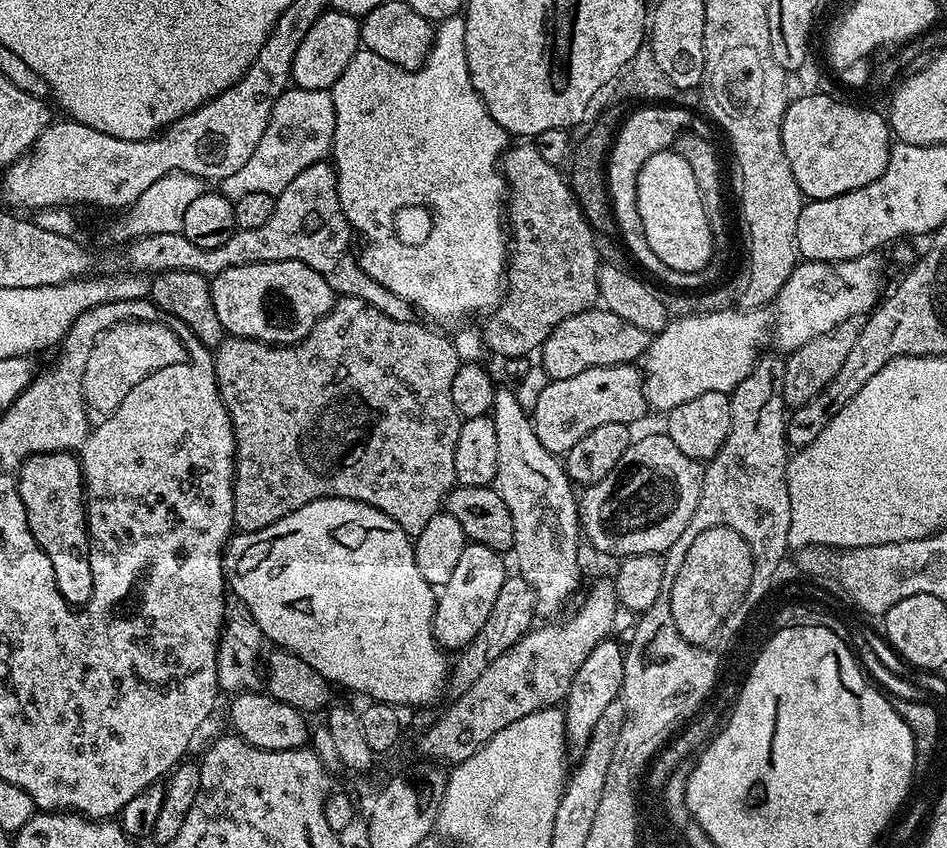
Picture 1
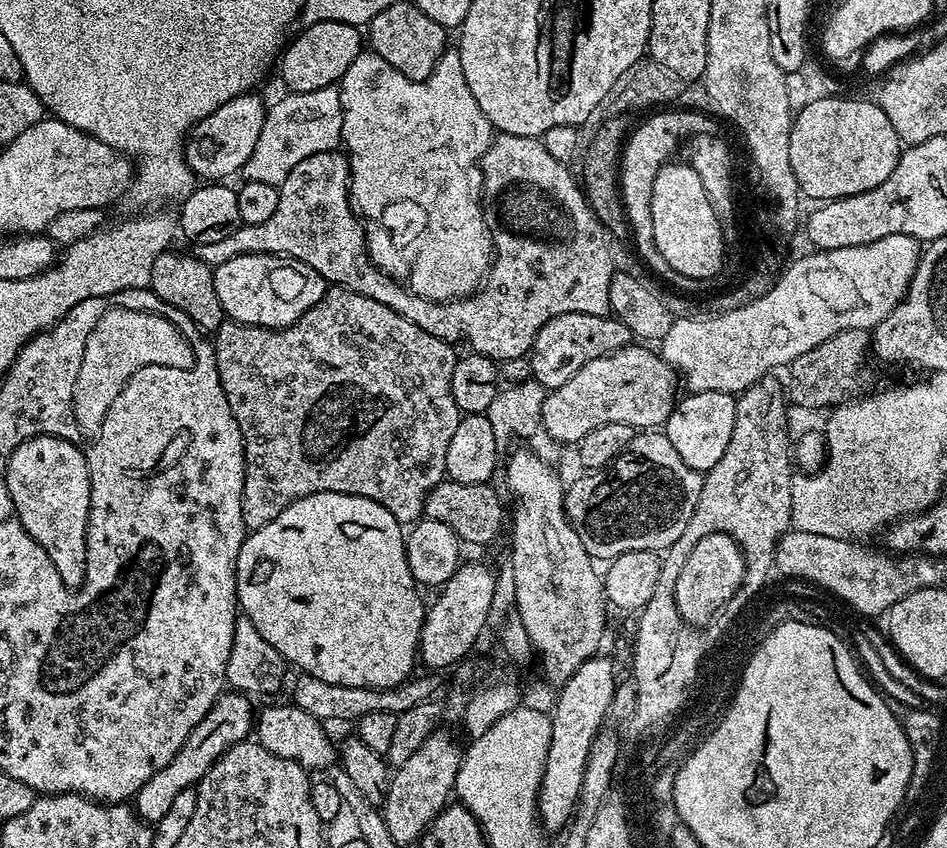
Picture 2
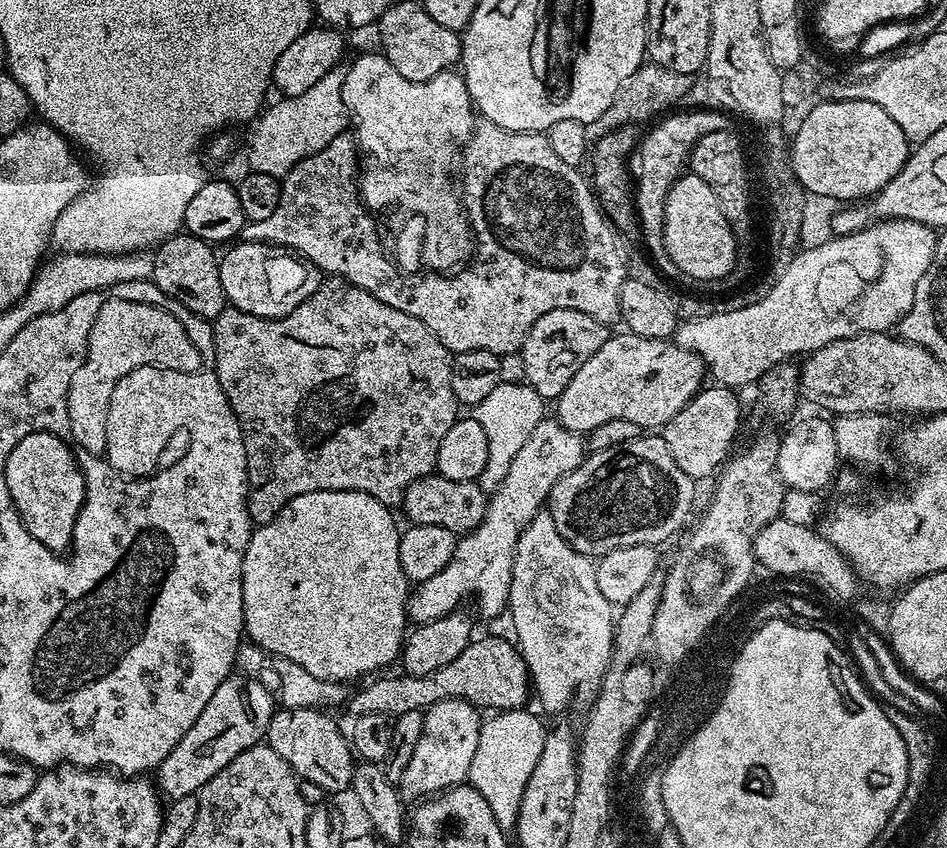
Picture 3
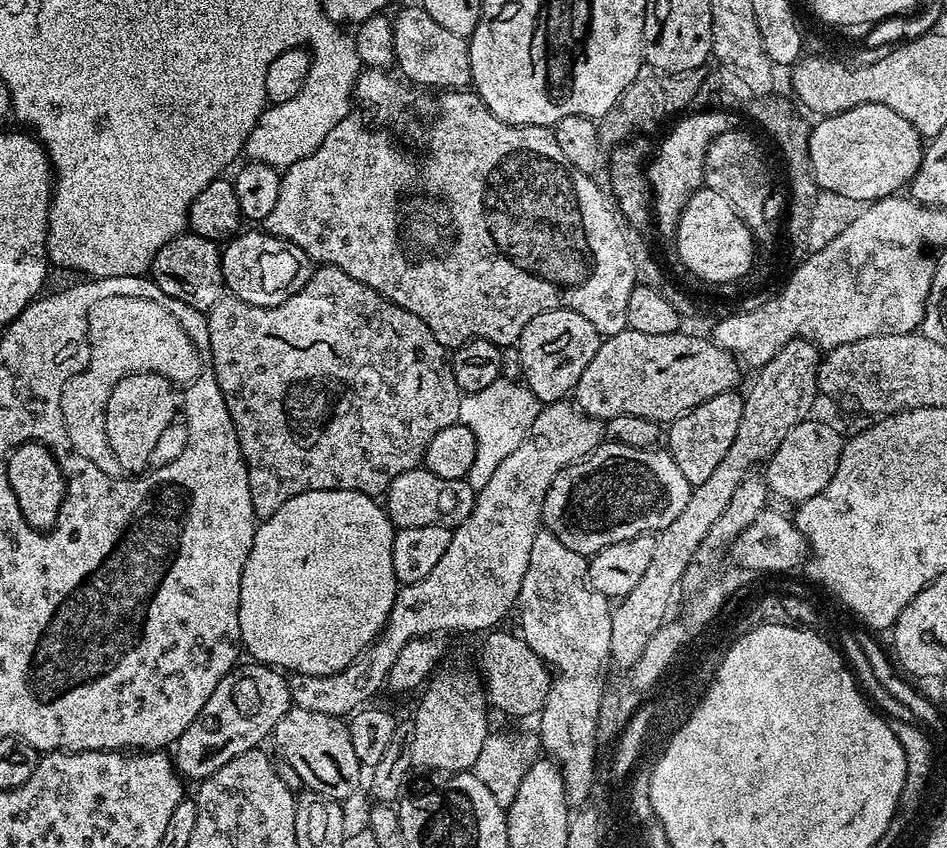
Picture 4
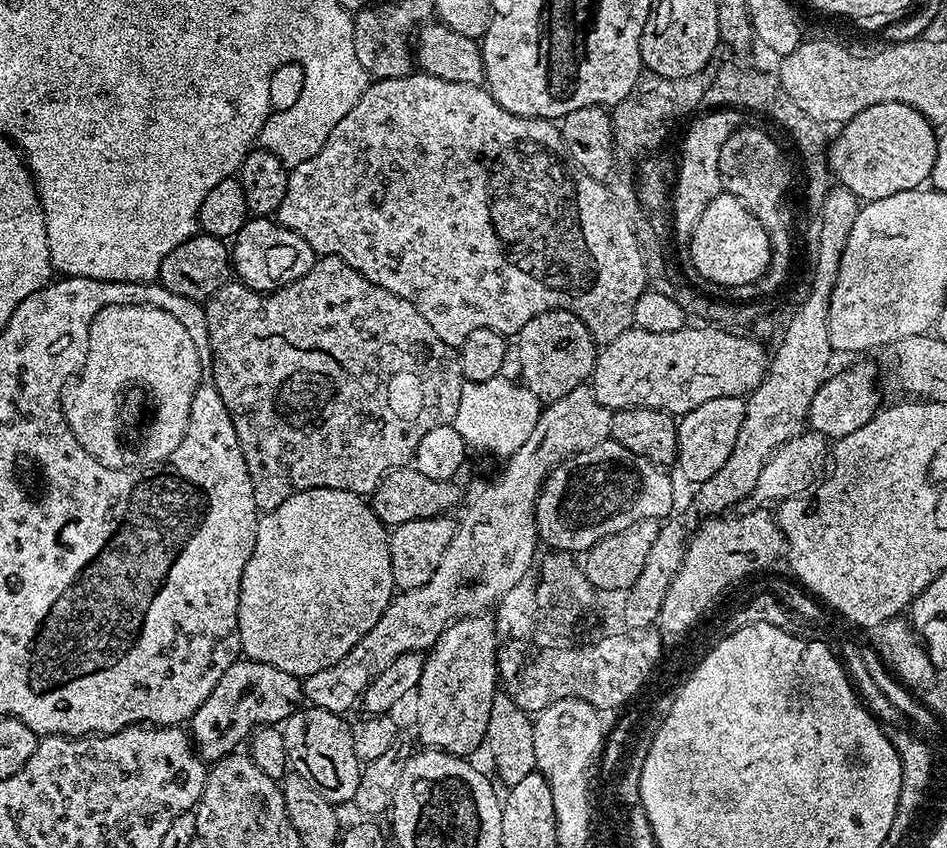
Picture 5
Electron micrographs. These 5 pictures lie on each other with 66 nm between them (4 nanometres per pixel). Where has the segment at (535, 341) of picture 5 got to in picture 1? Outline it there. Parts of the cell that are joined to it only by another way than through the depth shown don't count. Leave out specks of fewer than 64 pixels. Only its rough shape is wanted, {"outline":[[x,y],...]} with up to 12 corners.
{"outline":[[609,308],[558,322],[539,348],[549,380],[629,364],[650,334]]}

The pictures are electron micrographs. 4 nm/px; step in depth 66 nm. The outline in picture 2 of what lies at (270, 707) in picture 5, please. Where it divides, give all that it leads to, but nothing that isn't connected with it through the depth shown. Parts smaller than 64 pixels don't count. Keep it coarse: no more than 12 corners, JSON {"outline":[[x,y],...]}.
{"outline":[[221,693],[182,750],[136,791],[155,826],[182,790],[251,735],[251,699]]}

